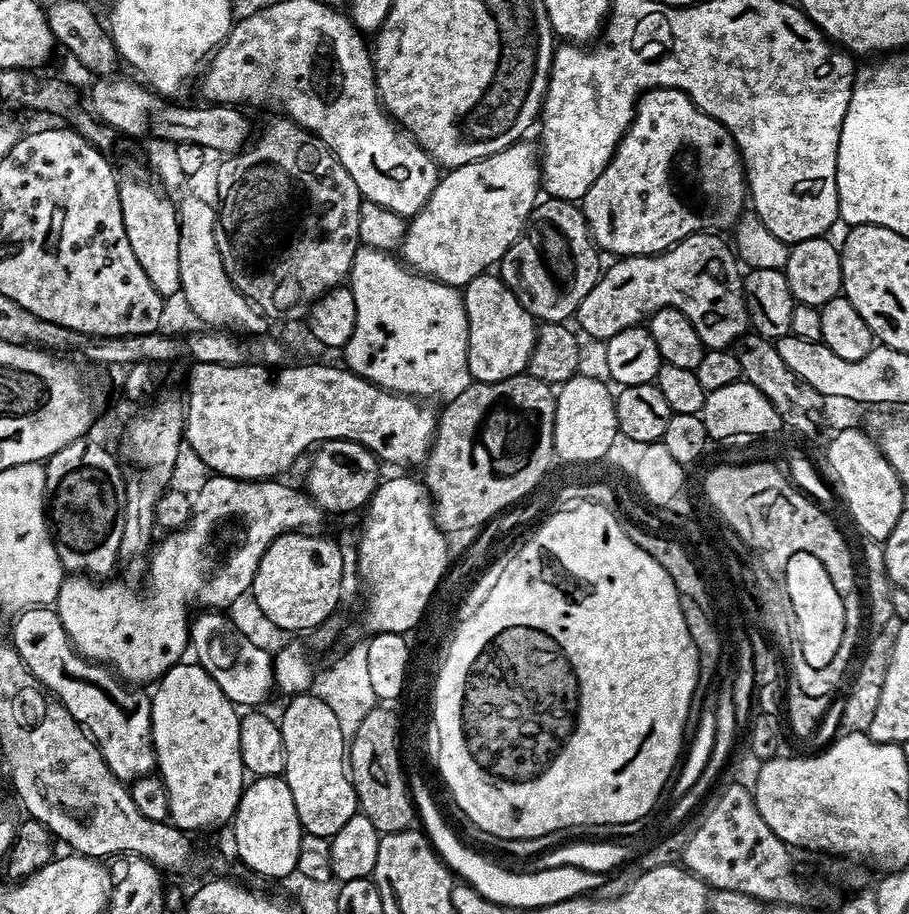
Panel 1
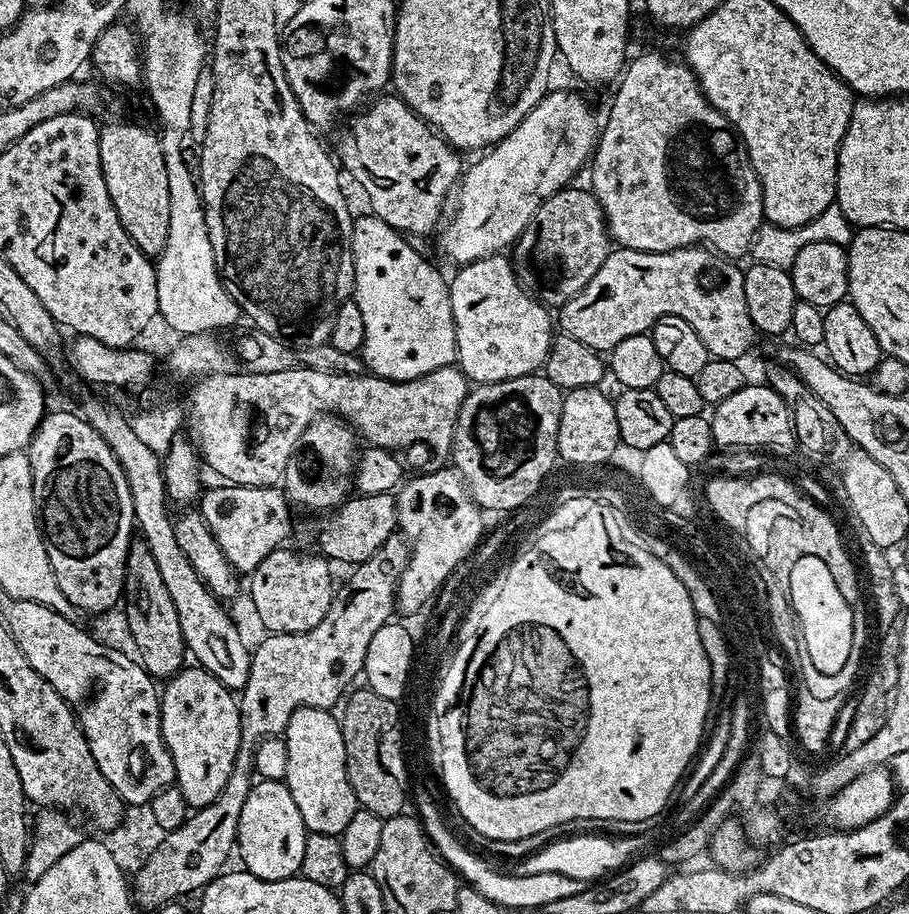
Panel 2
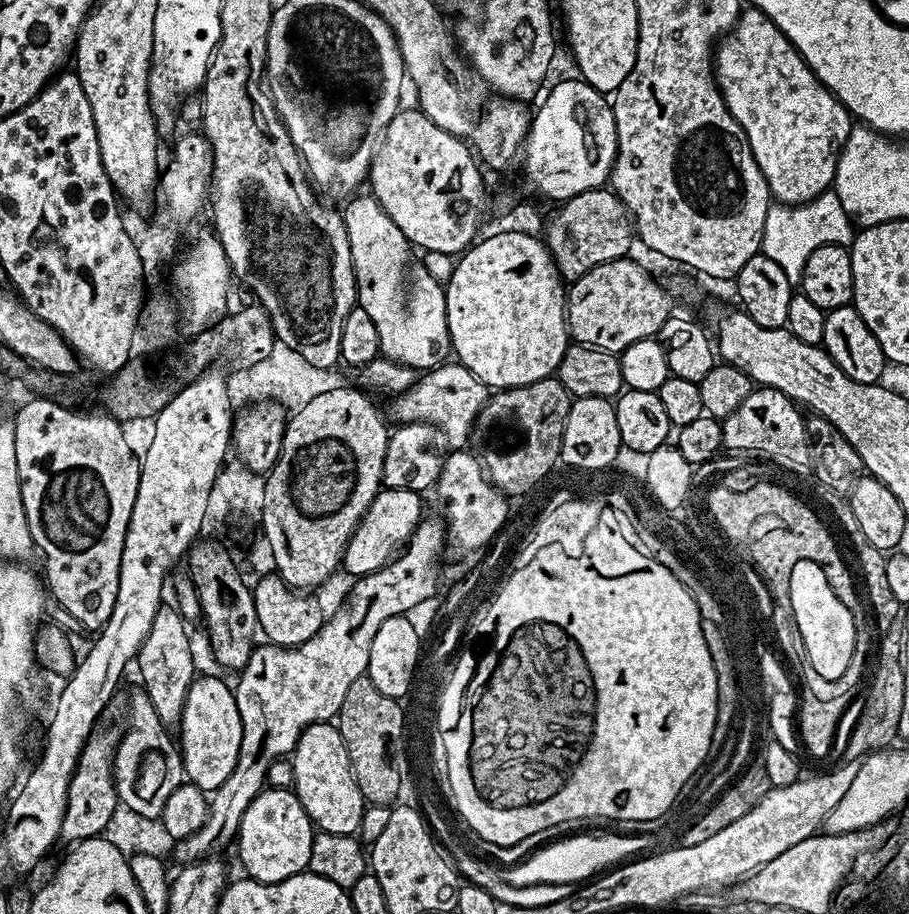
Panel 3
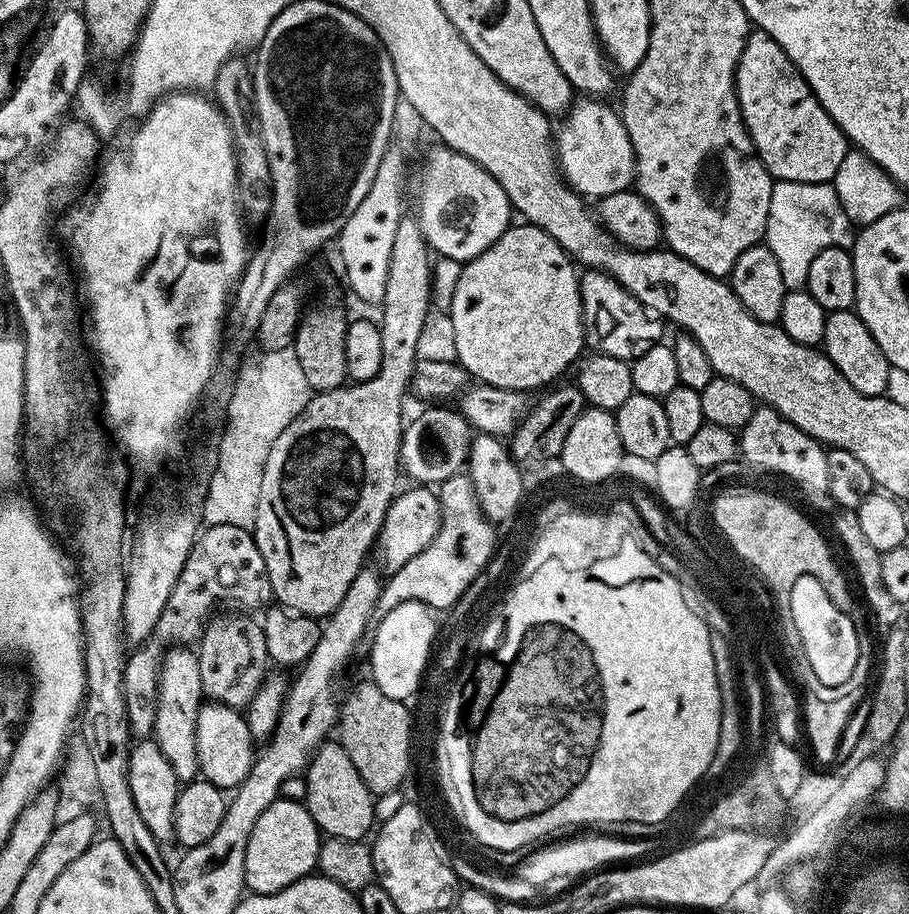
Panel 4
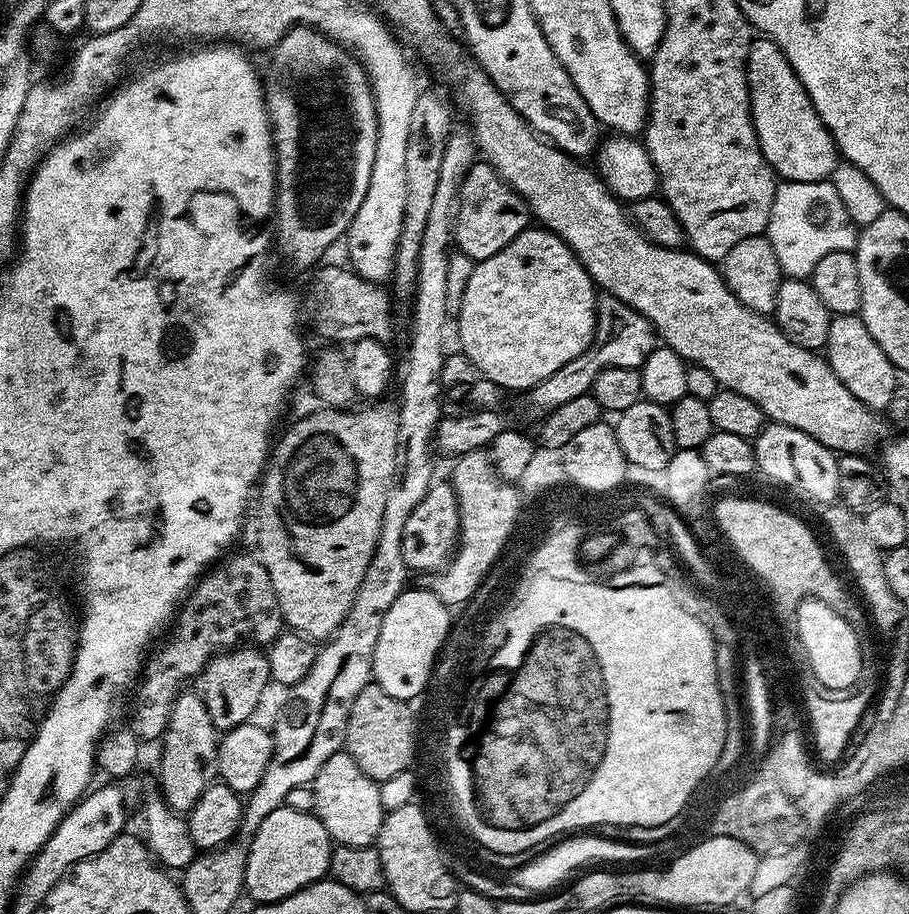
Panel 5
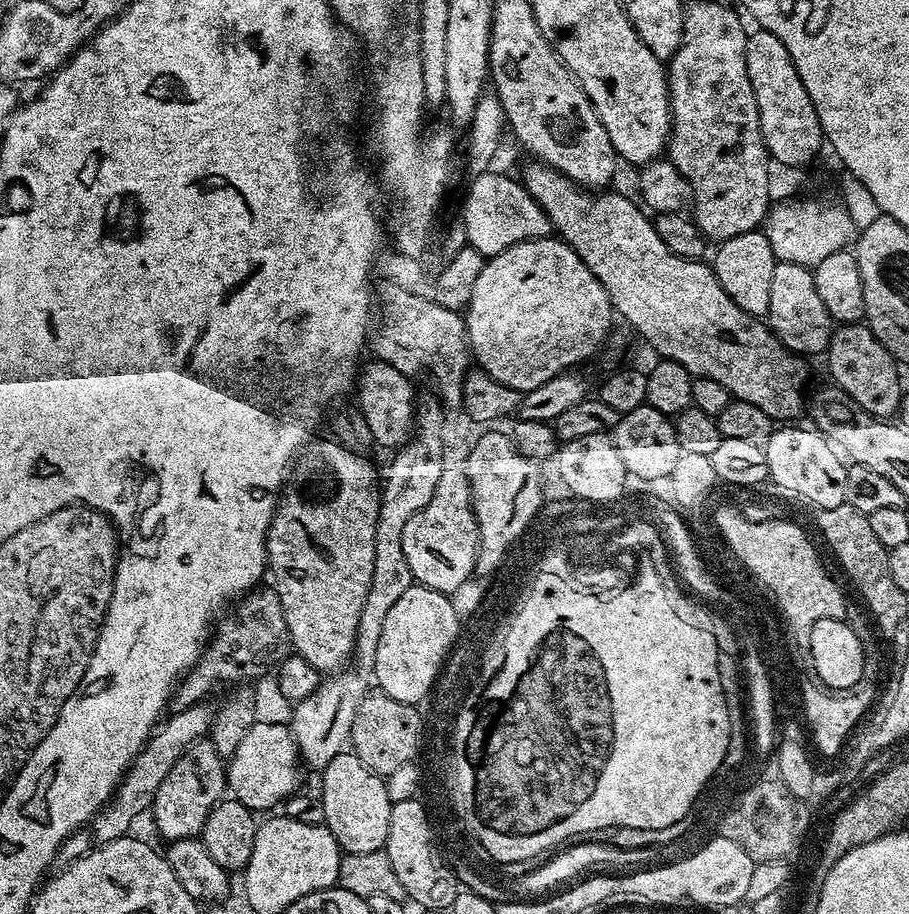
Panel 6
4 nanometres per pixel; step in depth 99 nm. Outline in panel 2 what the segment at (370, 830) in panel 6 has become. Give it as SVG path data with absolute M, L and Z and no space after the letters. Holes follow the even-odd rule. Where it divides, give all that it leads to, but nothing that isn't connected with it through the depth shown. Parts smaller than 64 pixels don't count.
M311 706L290 714L290 722L282 733L286 742L283 783L287 784L308 832L339 836L346 826L350 826L350 818L354 818L358 805L346 774L346 746L340 729L341 721L332 715L327 708Z

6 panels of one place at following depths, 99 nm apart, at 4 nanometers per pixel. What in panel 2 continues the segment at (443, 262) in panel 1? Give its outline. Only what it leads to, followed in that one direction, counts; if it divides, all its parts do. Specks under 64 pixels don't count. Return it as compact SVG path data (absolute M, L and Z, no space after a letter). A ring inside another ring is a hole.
M549 91L547 96L540 99L538 106L534 106L534 110L530 110L530 114L526 114L526 118L522 118L522 122L518 122L518 126L514 126L510 134L506 134L504 140L487 149L477 164L472 164L469 168L467 165L455 193L456 213L449 218L448 225L446 220L439 229L439 251L441 248L453 260L453 265L463 266L511 249L520 239L525 226L534 218L540 204L556 191L569 187L573 183L572 175L583 164L585 167L589 163L590 157L595 153L597 139L598 120L596 124L591 106L576 92Z

